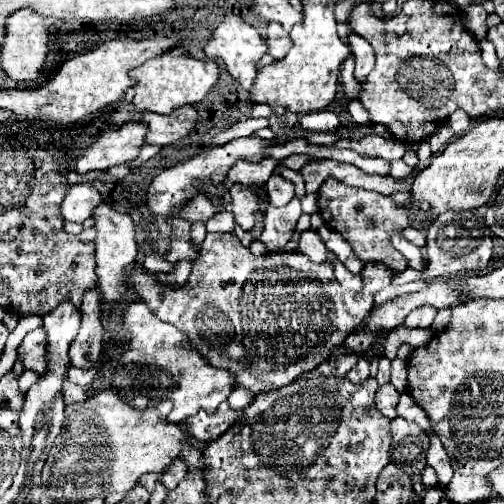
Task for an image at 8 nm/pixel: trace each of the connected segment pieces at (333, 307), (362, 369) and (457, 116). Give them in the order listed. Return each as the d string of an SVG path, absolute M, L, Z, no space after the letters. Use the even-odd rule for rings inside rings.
M207 233L194 262L194 270L184 286L166 286L158 280L156 272L140 266L132 268L126 274L126 280L162 322L176 326L190 338L192 348L198 350L208 364L216 364L220 370L230 370L234 378L232 388L242 386L252 394L260 394L286 386L300 374L320 366L320 362L324 362L336 346L344 344L344 338L370 314L376 292L388 286L392 276L394 272L388 270L384 262L366 262L362 268L362 290L350 292L338 284L330 262L316 264L314 274L298 278L298 272L288 262L286 252L254 256L232 233Z
M360 354L358 364L356 364L346 376L348 376L348 380L352 380L352 382L364 382L364 380L370 376L370 360L368 360L364 354Z
M456 110L450 118L448 118L448 124L456 130L456 134L464 134L466 130L468 130L468 126L466 126L466 122L470 120L470 116L466 114L466 112L462 112L462 110Z

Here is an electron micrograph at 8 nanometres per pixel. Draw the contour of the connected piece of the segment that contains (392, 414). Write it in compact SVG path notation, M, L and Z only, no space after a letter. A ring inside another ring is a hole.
M384 384L376 392L376 408L386 416L386 418L396 418L396 404L398 404L398 390L392 384Z

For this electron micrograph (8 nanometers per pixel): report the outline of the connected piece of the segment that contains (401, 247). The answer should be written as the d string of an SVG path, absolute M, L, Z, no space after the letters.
M392 234L390 238L392 246L404 254L404 258L408 260L408 266L416 268L416 270L424 270L424 258L422 258L422 250L414 244L410 244L408 240L404 240L400 234Z

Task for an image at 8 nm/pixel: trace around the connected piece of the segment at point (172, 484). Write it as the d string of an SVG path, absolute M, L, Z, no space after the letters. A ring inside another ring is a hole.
M176 460L176 462L166 470L166 474L162 476L162 484L164 484L168 490L174 490L174 488L184 480L184 474L188 474L188 466L186 466L182 460Z

